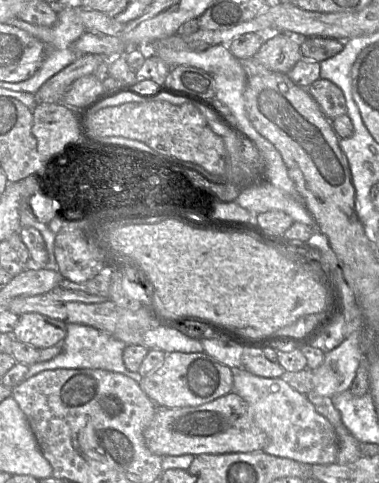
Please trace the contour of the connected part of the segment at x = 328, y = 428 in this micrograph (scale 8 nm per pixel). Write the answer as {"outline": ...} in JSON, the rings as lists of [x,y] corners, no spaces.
{"outline":[[[240,368],[234,370],[233,392],[248,404],[255,424],[268,436],[268,444],[262,449],[264,453],[310,465],[336,463],[335,428],[315,410],[306,395],[294,390],[282,378],[264,378]]]}

